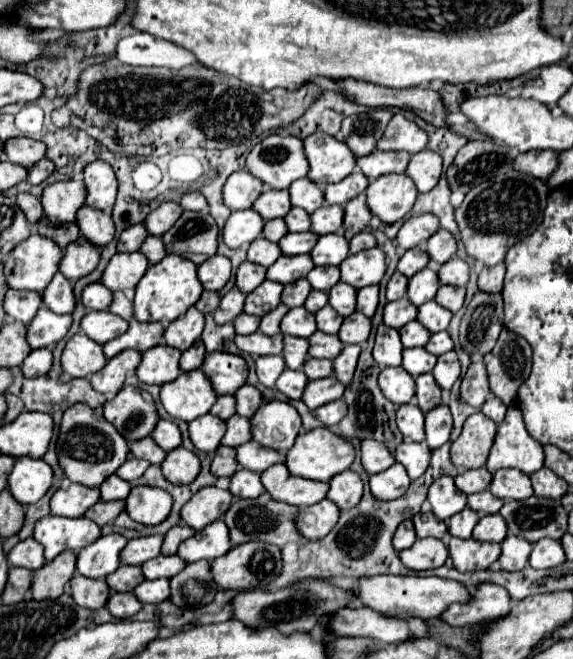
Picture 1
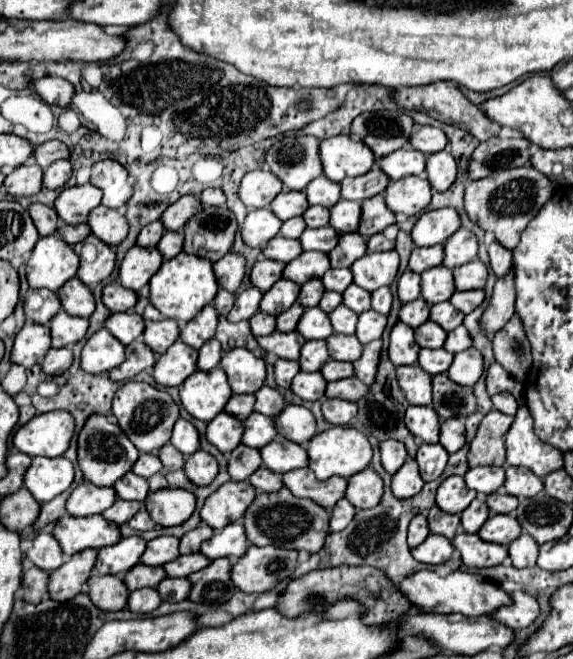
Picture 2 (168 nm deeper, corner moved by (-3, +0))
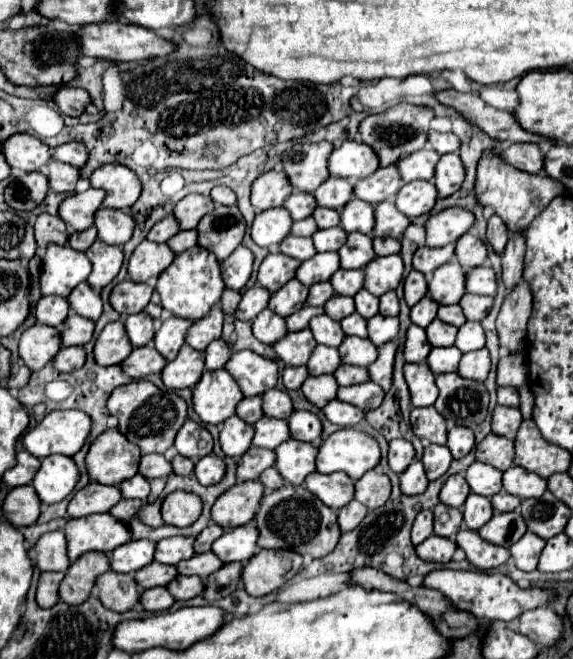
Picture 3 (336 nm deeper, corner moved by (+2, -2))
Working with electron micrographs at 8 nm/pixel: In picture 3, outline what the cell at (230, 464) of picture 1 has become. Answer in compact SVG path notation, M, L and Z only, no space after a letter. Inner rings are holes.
M250 448L242 458L238 458L238 482L246 482L246 480L258 480L258 476L274 466L274 450L266 450L266 448Z

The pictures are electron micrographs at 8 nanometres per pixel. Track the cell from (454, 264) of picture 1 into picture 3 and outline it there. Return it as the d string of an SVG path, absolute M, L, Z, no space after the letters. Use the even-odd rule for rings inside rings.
M490 266L472 268L466 274L466 292L496 296L496 288L498 288L498 284L496 284L496 272Z

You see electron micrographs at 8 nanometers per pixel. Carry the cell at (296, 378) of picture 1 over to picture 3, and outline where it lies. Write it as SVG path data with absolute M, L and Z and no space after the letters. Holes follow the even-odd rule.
M326 374L326 376L316 376L316 378L308 378L304 384L302 384L302 392L304 396L318 408L324 408L330 400L336 398L336 392L338 392L338 382L334 380L332 374Z

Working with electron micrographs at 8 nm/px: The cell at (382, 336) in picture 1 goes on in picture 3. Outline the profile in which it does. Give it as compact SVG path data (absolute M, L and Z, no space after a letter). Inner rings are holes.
M412 324L410 330L408 330L408 336L406 336L406 346L404 346L406 362L422 362L422 360L426 360L430 350L432 350L432 346L426 340L426 330Z

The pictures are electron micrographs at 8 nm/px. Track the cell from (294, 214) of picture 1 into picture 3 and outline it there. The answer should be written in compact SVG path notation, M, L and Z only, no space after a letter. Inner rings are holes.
M316 208L312 216L314 216L318 228L332 228L332 226L340 224L340 212L332 210L332 208Z

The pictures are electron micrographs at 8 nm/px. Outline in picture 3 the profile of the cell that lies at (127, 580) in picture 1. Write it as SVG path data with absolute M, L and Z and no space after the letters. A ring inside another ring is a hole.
M152 562L146 568L136 572L136 580L140 588L154 588L154 586L166 586L170 584L170 580L174 580L178 576L176 566L166 566L160 562Z

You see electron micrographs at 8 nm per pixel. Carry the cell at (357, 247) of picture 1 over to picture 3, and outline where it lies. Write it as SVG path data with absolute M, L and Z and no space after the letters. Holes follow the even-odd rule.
M374 238L374 250L376 256L388 256L388 254L398 254L402 248L400 240L396 238Z

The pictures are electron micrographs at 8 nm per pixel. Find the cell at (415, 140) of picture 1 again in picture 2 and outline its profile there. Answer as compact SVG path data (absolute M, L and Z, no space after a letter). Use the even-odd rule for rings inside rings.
M419 126L415 130L415 134L411 134L409 146L423 152L423 154L433 154L433 152L439 152L439 150L443 150L447 146L447 138L445 138L441 128Z

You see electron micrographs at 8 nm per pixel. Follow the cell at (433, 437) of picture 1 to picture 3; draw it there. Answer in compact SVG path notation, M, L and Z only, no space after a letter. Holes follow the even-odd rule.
M454 426L450 432L448 432L448 448L452 452L454 458L462 458L466 456L472 448L474 448L474 432L466 426Z

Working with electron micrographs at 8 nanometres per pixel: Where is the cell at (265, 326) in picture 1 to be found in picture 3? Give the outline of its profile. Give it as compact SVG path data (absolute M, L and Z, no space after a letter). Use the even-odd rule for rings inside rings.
M304 306L302 310L298 310L298 312L294 312L292 316L286 318L286 322L288 322L288 330L290 330L290 332L298 332L298 330L308 328L310 318L314 318L314 316L318 316L318 314L324 314L324 308L322 308L322 306L320 306L320 308Z

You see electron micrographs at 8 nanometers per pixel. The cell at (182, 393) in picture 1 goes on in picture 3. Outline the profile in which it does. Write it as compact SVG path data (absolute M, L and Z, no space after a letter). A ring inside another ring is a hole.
M214 370L214 372L204 372L202 380L194 386L194 410L198 412L200 420L206 424L224 424L230 416L236 414L236 404L242 400L242 390L238 388L236 380L226 372L226 370Z

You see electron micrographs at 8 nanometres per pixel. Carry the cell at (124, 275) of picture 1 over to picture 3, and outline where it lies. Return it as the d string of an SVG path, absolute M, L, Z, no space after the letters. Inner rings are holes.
M144 240L128 262L128 274L134 282L148 282L152 276L160 276L176 258L168 244Z

